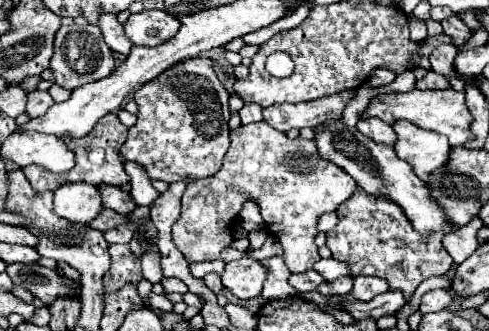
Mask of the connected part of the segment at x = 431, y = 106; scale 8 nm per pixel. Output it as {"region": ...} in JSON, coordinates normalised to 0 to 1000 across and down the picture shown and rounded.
{"region":[[[847,269],[834,281],[769,287],[753,311],[748,335],[736,347],[736,360],[761,360],[761,353],[777,353],[793,378],[806,378],[814,360],[830,360],[830,366],[855,378],[859,390],[879,390],[888,402],[912,408],[924,444],[945,438],[957,420],[965,420],[965,408],[961,408],[961,335],[949,311],[949,281],[928,275],[928,269],[908,269],[908,275]]]}

